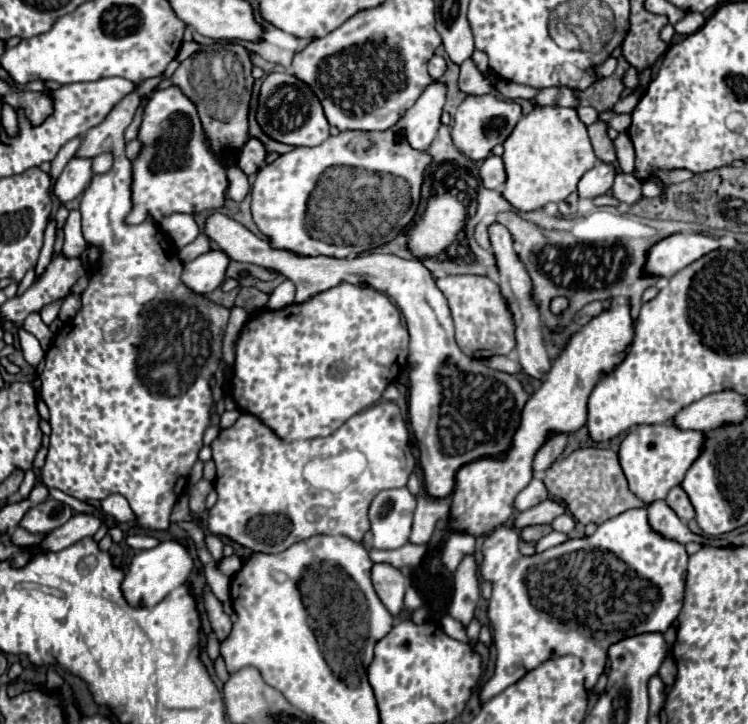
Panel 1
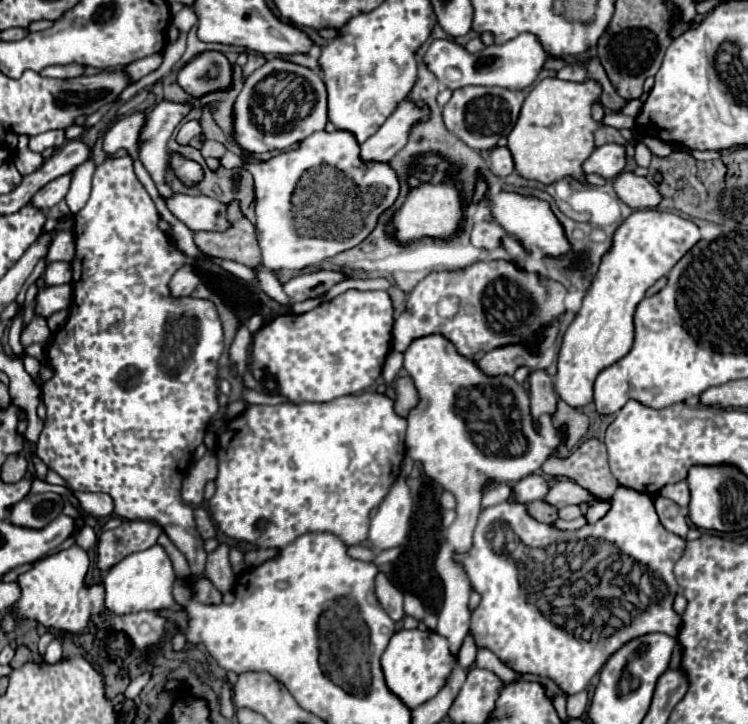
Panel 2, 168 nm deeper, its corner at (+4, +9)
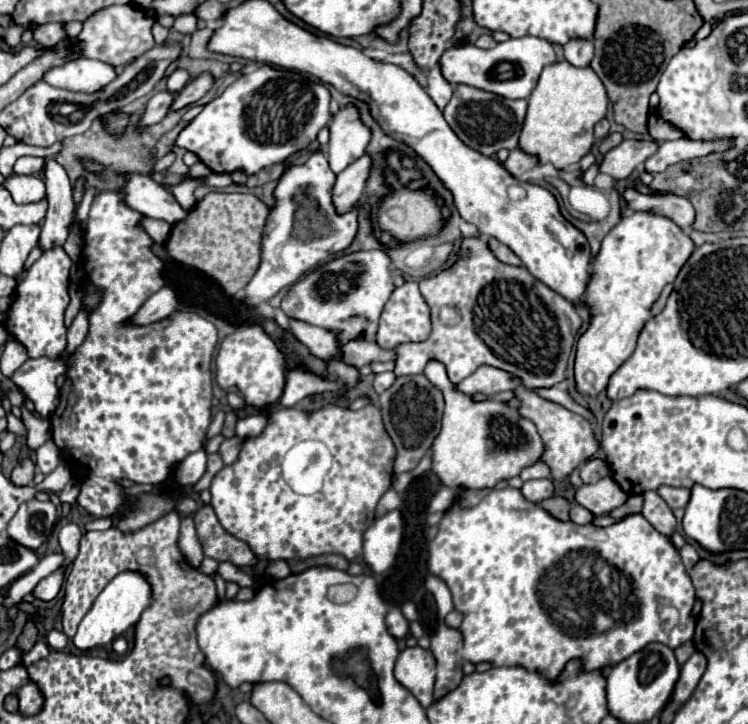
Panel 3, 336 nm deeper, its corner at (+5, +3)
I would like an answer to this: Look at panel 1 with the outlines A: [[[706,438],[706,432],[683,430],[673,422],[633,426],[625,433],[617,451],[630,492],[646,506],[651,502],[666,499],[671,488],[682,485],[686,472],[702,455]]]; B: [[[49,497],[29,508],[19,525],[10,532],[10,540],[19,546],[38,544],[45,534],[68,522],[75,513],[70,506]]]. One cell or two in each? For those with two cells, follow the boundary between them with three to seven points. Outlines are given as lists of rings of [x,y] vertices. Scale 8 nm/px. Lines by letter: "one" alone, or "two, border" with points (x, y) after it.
A: one
B: two, border (19, 526), (32, 533), (44, 534)

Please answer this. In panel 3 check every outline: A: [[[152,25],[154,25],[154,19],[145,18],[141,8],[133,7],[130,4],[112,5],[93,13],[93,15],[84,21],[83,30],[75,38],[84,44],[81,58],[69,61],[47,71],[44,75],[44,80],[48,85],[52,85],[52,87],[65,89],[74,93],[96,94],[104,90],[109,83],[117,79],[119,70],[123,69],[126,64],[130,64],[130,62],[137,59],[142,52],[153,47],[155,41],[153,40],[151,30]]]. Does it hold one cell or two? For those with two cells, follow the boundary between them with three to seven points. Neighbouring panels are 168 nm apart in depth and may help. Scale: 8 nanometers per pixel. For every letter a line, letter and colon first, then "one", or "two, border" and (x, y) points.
A: two, border (81, 56), (103, 60), (119, 69)

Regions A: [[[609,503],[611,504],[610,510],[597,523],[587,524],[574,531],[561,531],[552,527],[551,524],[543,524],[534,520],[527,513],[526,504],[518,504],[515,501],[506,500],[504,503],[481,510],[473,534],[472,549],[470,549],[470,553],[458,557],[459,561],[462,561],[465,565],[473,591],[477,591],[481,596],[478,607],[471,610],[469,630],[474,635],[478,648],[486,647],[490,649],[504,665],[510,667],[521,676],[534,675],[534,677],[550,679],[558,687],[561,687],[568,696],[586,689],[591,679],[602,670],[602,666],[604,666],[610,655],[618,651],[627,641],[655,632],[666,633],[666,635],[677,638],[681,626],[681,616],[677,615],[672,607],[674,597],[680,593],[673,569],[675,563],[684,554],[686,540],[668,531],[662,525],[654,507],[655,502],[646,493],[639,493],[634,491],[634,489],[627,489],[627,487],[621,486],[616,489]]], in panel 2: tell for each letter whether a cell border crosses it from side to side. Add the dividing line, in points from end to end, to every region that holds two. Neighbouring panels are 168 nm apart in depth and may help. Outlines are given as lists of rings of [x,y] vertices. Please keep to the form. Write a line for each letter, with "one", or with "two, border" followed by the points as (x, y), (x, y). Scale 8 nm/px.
A: one

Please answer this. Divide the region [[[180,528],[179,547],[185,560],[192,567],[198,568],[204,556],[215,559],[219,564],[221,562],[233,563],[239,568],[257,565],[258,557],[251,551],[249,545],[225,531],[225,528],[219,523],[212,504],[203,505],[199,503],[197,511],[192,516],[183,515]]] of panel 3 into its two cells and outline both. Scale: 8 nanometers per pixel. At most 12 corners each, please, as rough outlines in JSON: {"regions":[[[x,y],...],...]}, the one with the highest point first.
{"regions":[[[212,504],[192,518],[204,556],[257,565],[249,545],[225,531]],[[183,515],[179,547],[192,567],[204,553],[192,516]]]}

